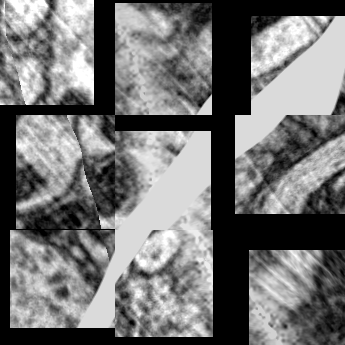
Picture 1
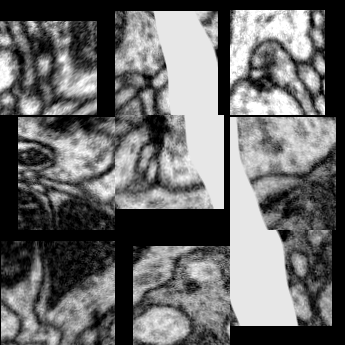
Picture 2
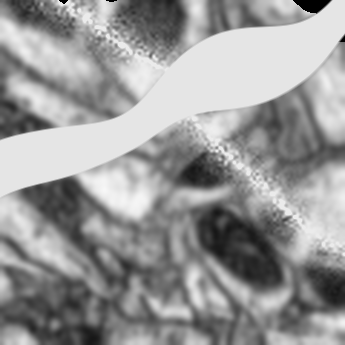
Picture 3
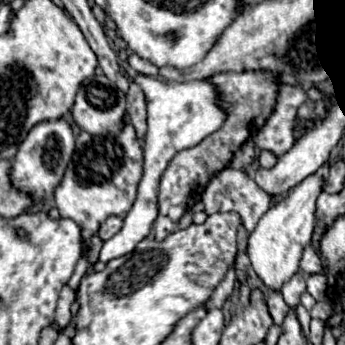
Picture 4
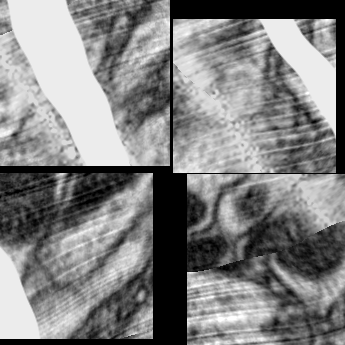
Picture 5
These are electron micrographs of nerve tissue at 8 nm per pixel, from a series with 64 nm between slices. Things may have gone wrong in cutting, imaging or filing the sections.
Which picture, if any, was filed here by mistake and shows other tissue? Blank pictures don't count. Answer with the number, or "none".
2

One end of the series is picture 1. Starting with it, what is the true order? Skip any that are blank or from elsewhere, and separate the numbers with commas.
1, 5, 3, 4

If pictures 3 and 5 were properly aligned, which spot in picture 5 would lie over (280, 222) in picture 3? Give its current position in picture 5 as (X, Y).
(246, 205)

